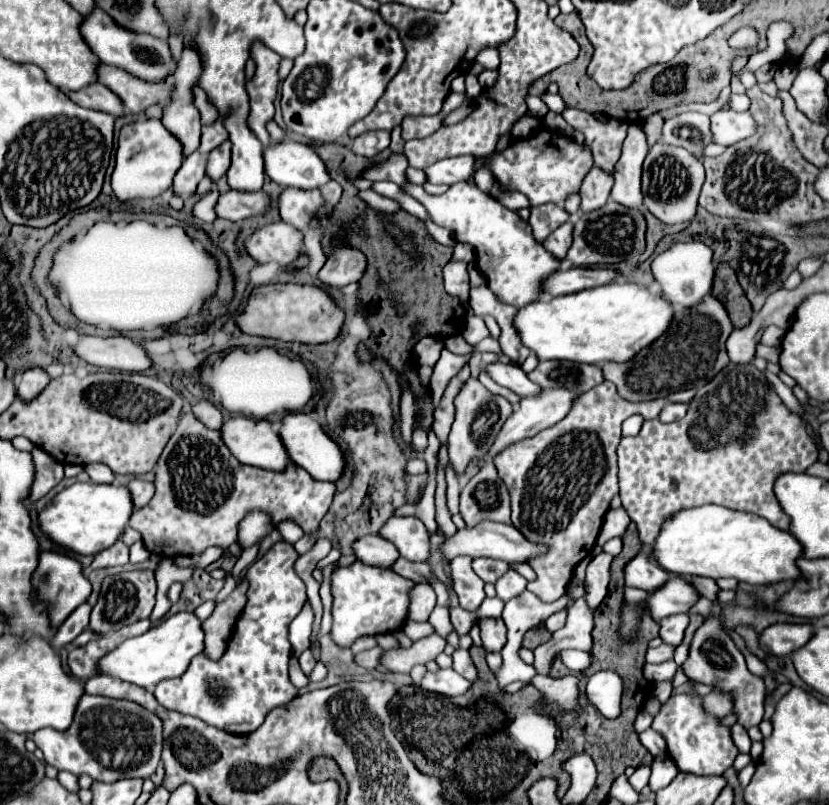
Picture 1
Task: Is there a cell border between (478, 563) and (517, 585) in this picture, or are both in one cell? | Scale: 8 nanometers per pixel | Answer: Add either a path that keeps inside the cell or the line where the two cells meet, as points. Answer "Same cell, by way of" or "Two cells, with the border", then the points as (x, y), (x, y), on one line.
Two cells, with the border (494, 583), (510, 567)

